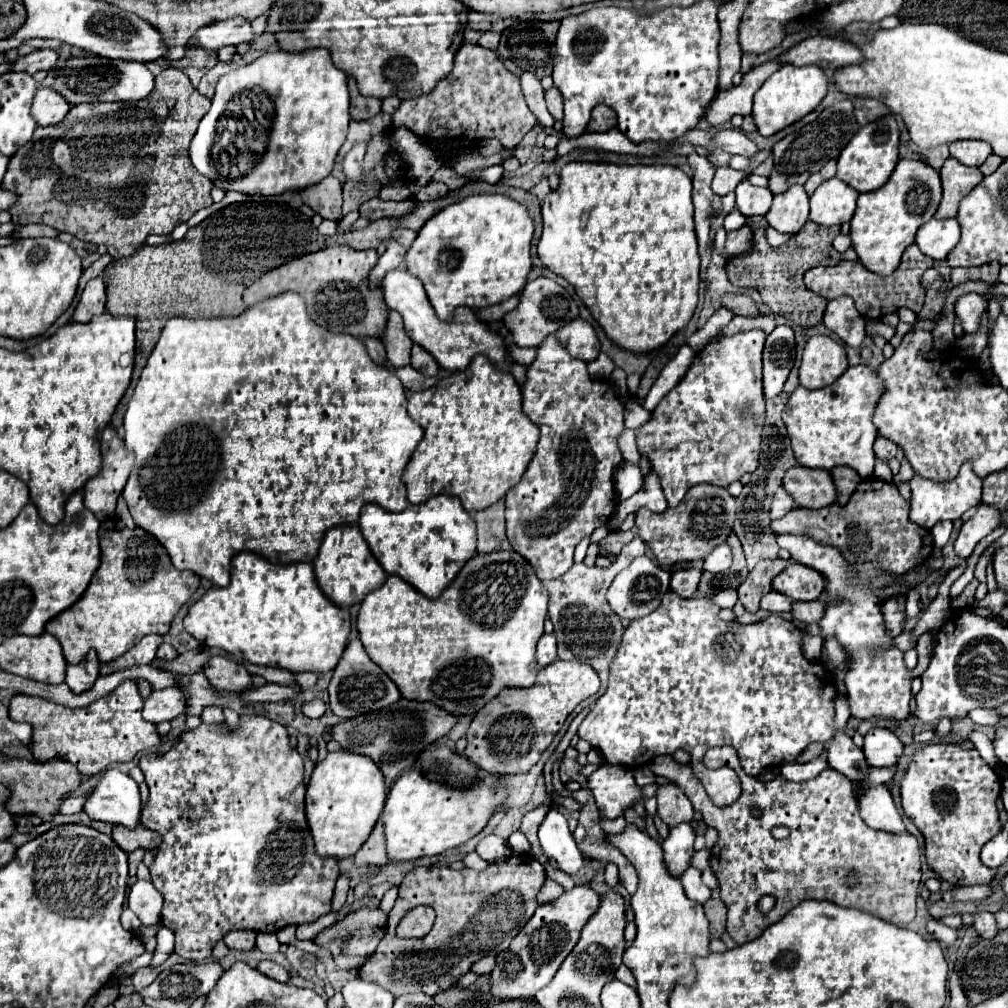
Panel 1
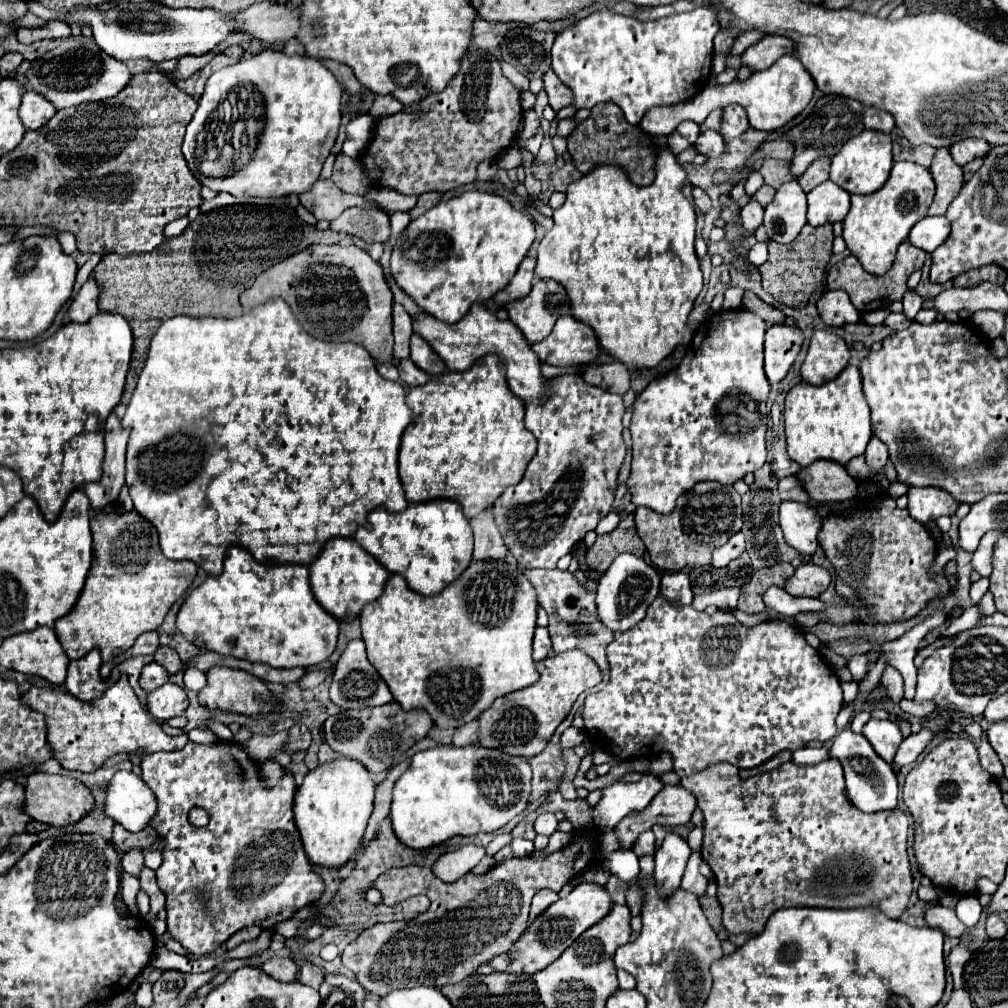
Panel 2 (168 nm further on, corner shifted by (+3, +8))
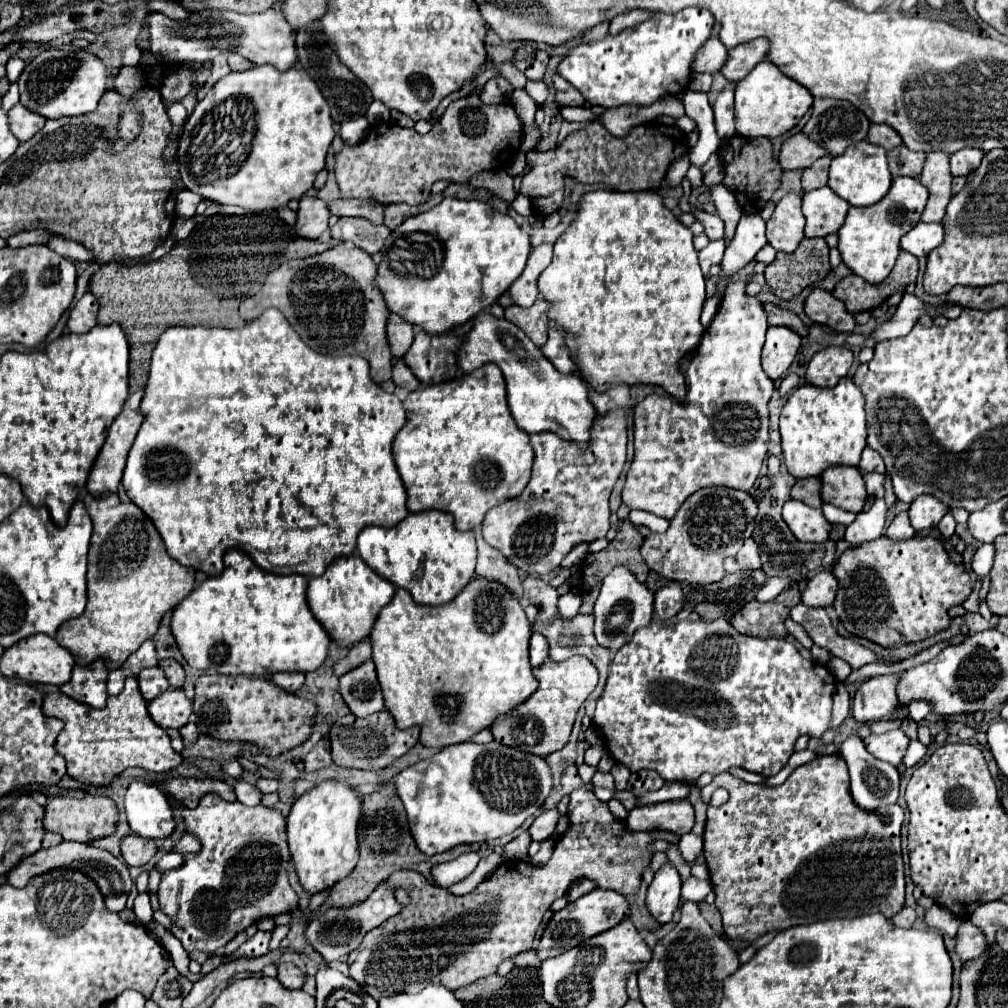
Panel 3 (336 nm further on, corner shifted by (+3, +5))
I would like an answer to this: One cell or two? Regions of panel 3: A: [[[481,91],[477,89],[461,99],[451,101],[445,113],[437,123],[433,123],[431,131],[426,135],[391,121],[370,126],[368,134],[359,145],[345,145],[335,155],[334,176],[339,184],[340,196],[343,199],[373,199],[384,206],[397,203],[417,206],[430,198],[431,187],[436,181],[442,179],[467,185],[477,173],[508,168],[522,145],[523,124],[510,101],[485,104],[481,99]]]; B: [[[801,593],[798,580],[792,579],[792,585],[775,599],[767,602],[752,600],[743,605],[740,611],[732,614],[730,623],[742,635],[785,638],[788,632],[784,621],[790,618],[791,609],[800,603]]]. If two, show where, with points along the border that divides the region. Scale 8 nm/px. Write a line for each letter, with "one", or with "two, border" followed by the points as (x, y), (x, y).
A: one
B: one

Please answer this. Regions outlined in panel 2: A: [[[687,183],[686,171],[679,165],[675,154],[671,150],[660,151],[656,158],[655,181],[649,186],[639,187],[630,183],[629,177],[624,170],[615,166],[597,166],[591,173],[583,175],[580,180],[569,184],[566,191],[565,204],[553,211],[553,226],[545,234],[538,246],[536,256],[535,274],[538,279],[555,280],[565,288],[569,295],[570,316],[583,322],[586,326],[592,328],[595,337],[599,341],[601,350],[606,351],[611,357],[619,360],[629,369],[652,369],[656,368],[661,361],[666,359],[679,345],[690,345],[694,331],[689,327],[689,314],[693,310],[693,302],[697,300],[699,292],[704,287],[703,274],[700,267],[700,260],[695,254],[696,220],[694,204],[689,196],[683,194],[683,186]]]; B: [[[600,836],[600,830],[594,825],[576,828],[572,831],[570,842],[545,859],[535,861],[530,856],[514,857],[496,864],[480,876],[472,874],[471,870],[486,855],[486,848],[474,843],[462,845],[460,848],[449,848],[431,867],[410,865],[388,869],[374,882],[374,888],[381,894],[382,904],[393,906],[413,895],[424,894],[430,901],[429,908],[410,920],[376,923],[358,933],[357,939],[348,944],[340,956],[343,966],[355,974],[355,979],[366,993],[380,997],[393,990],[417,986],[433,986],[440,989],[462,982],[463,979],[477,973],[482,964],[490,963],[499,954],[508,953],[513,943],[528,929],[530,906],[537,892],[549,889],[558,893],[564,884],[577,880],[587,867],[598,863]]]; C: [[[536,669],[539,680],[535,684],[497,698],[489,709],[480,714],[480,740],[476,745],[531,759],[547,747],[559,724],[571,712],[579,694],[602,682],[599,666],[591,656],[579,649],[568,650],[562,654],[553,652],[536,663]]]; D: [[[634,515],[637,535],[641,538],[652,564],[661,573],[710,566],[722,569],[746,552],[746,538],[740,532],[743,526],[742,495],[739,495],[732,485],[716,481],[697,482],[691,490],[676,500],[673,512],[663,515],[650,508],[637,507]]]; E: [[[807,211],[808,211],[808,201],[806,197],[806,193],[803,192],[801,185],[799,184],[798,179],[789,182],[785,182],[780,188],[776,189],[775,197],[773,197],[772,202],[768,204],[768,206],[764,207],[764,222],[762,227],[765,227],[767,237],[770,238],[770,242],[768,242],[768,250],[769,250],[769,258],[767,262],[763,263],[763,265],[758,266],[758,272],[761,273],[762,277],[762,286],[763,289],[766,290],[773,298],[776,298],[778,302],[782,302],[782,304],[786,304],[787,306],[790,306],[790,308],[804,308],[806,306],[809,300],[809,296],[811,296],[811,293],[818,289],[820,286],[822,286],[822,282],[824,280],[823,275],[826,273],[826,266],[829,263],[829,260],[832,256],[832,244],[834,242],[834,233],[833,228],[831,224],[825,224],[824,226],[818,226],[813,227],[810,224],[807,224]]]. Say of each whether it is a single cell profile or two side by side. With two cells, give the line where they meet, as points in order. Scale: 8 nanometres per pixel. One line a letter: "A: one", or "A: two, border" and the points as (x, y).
A: one
B: two, border (430, 867), (430, 870), (435, 875), (446, 882), (455, 881), (465, 873), (470, 873)
C: one
D: two, border (739, 532), (737, 531), (711, 554), (711, 565)
E: two, border (806, 223), (800, 232), (788, 243), (770, 241)

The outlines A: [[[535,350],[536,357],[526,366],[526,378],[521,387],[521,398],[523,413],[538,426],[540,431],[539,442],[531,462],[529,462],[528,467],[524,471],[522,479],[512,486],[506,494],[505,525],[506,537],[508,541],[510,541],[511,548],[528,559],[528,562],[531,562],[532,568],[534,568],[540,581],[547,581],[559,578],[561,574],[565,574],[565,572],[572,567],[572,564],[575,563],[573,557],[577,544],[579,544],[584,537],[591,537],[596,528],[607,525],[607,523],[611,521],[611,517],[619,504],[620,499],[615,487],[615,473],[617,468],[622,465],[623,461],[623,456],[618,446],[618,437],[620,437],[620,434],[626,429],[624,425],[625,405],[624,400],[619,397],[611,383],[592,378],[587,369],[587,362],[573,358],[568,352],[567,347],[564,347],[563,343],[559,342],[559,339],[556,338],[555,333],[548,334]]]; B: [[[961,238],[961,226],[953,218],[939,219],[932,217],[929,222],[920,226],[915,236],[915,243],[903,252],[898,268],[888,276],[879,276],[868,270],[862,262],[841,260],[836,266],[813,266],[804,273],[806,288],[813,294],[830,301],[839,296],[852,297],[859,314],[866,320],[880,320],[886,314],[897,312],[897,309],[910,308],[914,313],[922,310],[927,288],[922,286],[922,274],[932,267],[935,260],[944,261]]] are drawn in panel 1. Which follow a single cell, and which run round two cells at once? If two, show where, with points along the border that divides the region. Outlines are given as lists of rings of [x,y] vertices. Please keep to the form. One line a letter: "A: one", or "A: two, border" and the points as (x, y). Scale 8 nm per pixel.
A: one
B: two, border (915, 243), (924, 253), (934, 261)

